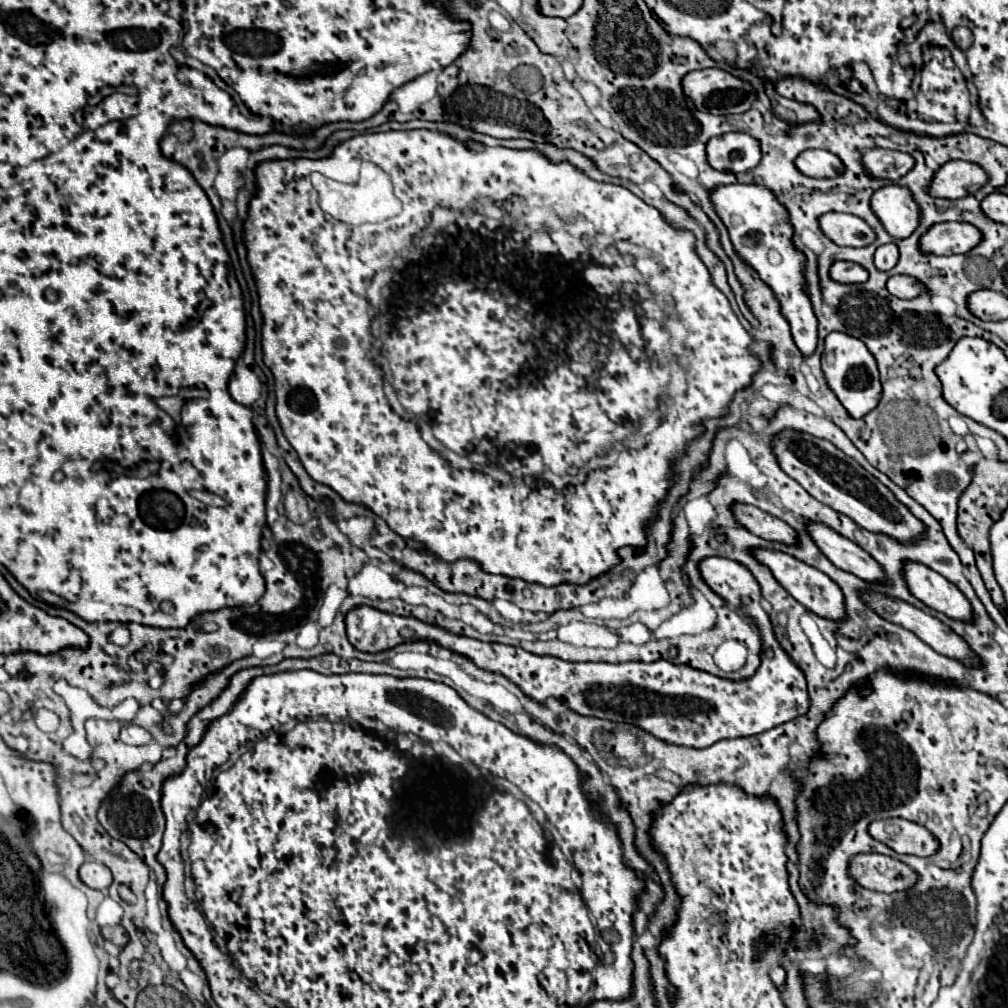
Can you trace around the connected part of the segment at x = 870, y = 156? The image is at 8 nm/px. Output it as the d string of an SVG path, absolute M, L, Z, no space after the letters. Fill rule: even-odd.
M876 147L862 153L862 167L872 179L896 181L914 167L914 159L902 151Z

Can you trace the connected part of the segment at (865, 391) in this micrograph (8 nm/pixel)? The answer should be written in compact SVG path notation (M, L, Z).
M830 333L826 337L826 345L822 353L822 373L828 387L834 391L834 395L838 397L838 401L844 405L844 409L852 419L862 419L878 405L882 395L880 373L872 353L866 349L862 341L846 333Z

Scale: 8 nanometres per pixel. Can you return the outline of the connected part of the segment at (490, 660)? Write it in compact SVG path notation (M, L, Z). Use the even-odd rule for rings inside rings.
M706 557L698 563L698 569L704 583L716 595L720 595L732 609L740 609L744 615L752 617L754 625L762 635L760 667L750 679L722 679L706 671L698 671L690 665L674 665L663 659L652 663L562 661L550 655L534 655L520 647L484 643L464 635L454 635L442 627L422 623L420 619L390 615L368 605L360 605L348 611L344 623L348 639L358 651L378 653L414 639L430 639L472 659L482 669L506 675L538 703L544 703L546 697L554 695L562 699L568 709L580 715L592 715L600 719L636 725L652 733L654 737L674 745L702 749L714 745L720 739L756 735L798 715L804 715L808 711L806 677L776 641L770 617L760 605L760 587L756 579L746 567L724 557ZM698 739L706 739L706 743L698 743Z

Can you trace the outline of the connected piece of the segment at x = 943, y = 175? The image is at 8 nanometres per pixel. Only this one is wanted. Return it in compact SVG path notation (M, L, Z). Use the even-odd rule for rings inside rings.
M968 161L944 163L930 181L928 193L940 199L960 199L978 191L988 181L982 167Z

